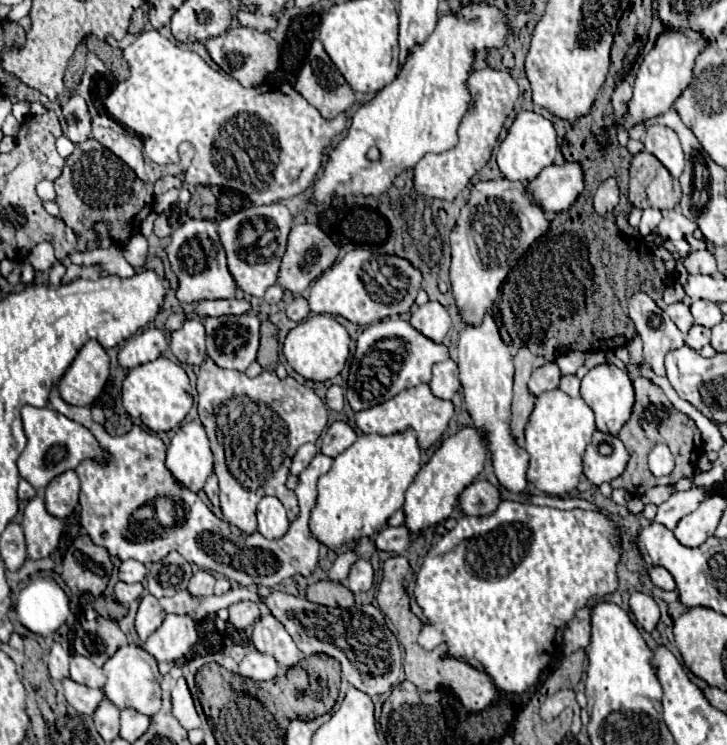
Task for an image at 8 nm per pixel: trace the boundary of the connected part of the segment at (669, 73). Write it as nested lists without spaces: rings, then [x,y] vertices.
[[[666,29],[658,37],[654,49],[642,59],[642,63],[638,67],[636,81],[632,87],[632,99],[628,103],[626,115],[620,121],[626,131],[630,131],[638,123],[644,123],[644,121],[658,117],[672,109],[676,95],[680,95],[680,91],[684,91],[684,87],[688,87],[688,83],[692,81],[692,63],[694,63],[696,55],[704,49],[704,45],[706,45],[706,41],[700,39],[700,35],[696,35],[694,31]]]

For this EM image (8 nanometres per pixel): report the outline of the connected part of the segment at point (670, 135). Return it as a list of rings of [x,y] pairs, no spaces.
[[[650,125],[646,129],[646,139],[644,139],[646,151],[656,155],[662,165],[672,173],[672,177],[680,177],[684,171],[684,153],[682,145],[678,141],[678,135],[674,129],[666,125]]]

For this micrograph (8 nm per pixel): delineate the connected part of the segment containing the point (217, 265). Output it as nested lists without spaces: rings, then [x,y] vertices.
[[[190,219],[182,223],[166,245],[170,269],[178,277],[176,297],[182,303],[198,303],[204,299],[232,299],[236,295],[236,283],[226,267],[226,255],[216,233],[216,223]]]

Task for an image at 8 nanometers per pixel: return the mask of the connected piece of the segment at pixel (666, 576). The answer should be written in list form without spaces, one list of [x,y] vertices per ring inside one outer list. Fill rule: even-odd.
[[[650,567],[650,569],[648,569],[648,577],[650,577],[650,581],[652,581],[656,587],[660,587],[660,589],[664,589],[664,591],[674,591],[674,589],[676,589],[674,577],[672,577],[670,571],[666,571],[664,567]]]

